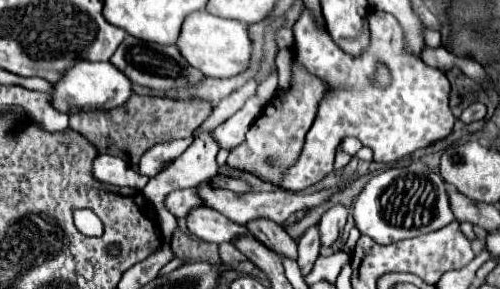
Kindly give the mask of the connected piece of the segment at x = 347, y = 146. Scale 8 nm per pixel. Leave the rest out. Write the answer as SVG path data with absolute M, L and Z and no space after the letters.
M345 138L345 140L337 146L337 152L341 150L341 152L347 152L349 156L355 156L359 148L361 148L361 142L359 142L357 138Z

